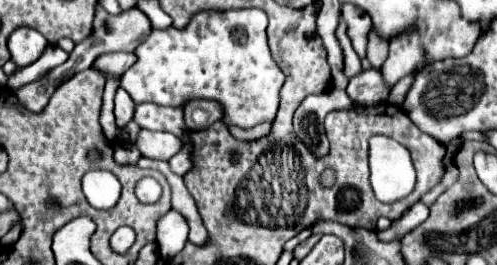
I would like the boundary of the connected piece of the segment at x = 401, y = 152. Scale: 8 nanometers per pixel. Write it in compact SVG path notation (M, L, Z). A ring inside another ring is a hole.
M385 135L369 140L371 186L381 202L395 202L413 192L415 168L405 146Z

